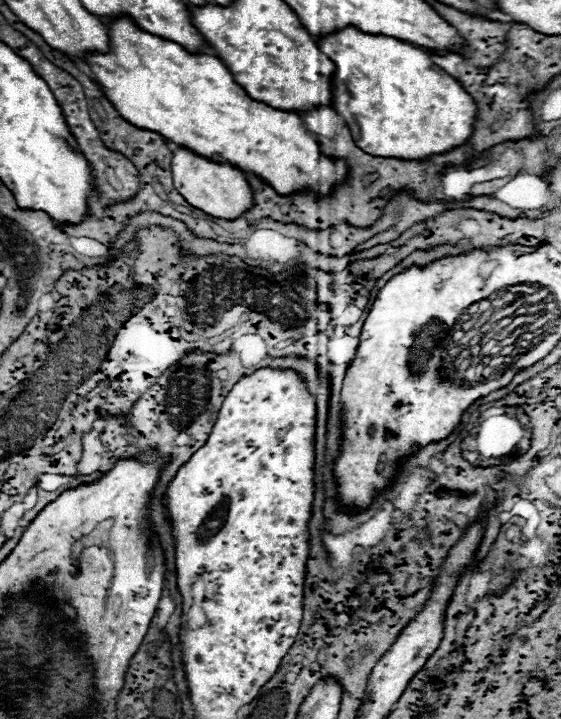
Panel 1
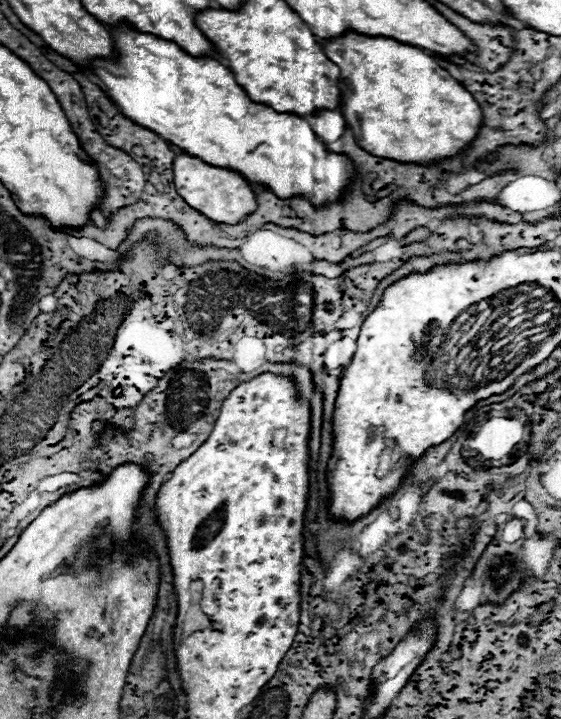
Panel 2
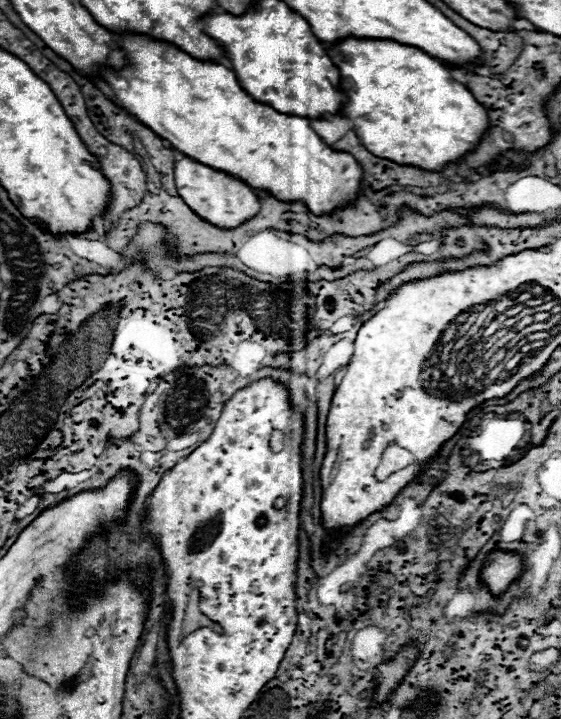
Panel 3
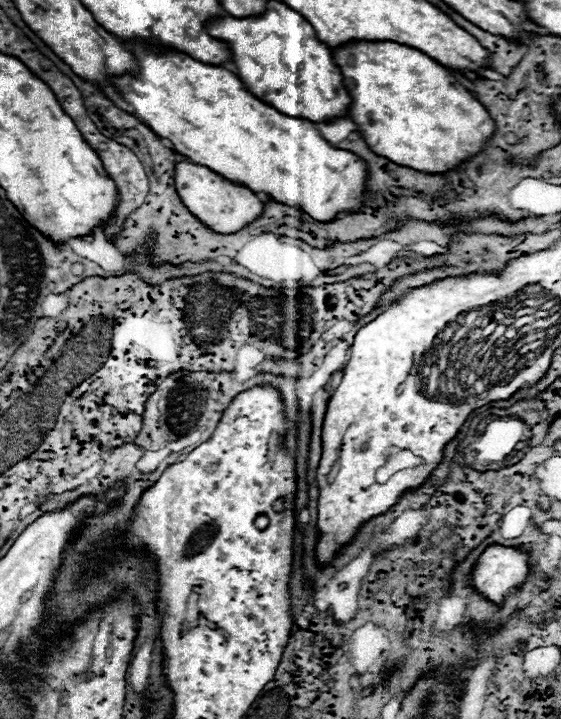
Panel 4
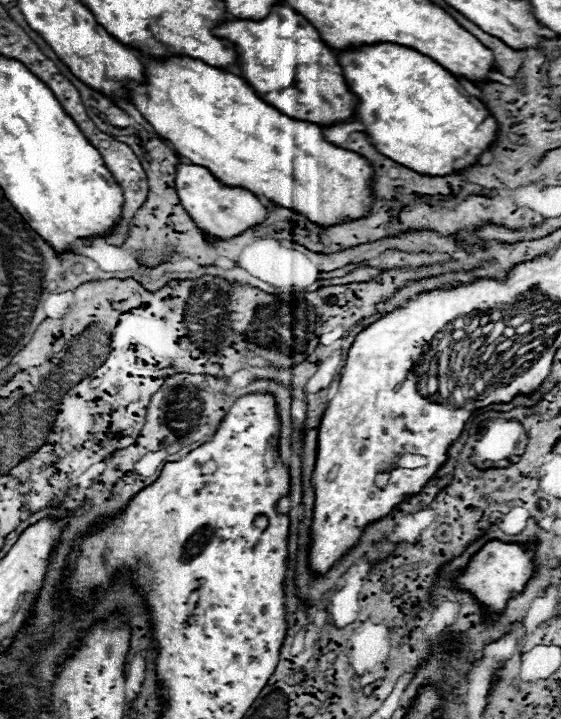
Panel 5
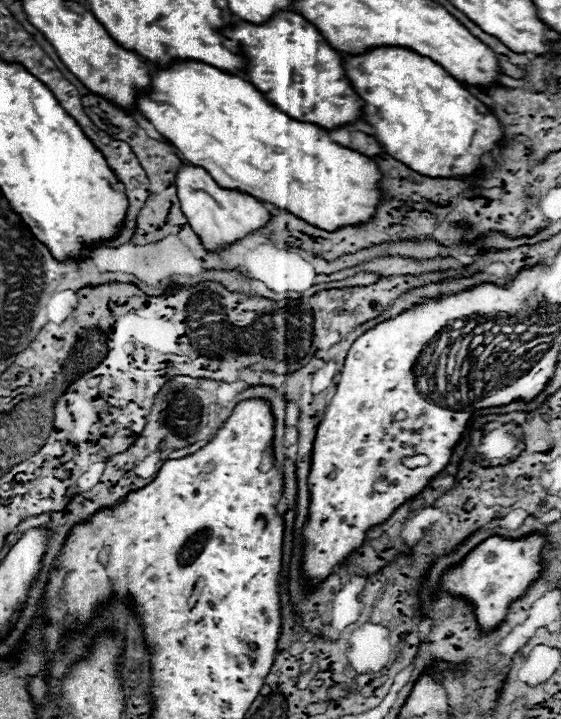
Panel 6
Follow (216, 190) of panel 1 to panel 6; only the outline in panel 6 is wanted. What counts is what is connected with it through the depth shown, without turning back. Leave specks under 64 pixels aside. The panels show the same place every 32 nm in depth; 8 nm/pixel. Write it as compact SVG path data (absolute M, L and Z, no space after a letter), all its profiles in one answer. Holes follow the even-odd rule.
M182 166L180 174L176 176L176 188L180 208L208 252L216 252L246 238L248 234L264 228L272 218L262 202L248 194L240 194L218 186L216 180L204 168L198 166Z

